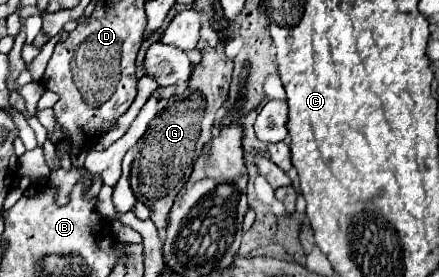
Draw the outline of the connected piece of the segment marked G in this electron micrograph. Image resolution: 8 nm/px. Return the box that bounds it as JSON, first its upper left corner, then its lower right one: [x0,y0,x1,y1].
[132,29,232,233]

